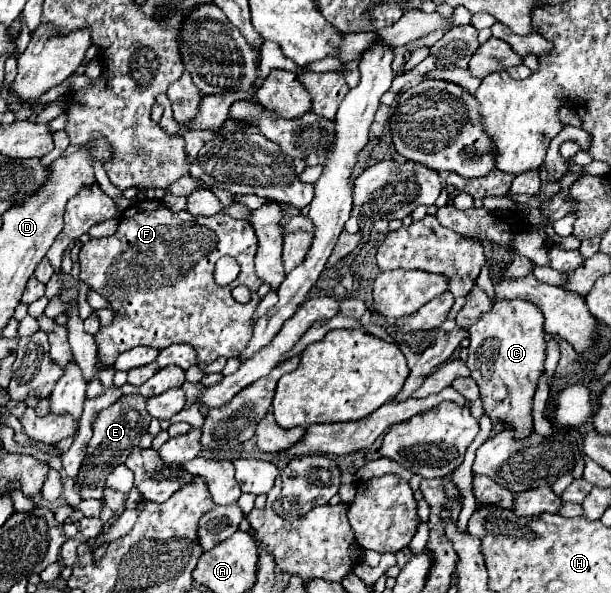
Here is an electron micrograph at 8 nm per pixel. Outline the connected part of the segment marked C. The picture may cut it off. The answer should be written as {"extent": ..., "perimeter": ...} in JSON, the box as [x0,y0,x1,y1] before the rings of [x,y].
{"extent":[466,299,546,437],"perimeter":[[[496,299],[490,311],[484,311],[480,319],[468,329],[470,335],[470,355],[466,365],[472,371],[472,379],[480,385],[480,393],[484,397],[484,411],[492,419],[508,421],[508,425],[516,431],[516,437],[526,437],[532,433],[532,397],[538,387],[538,377],[544,371],[546,359],[546,339],[544,339],[544,319],[542,311],[534,307],[534,303],[522,299]]]}

